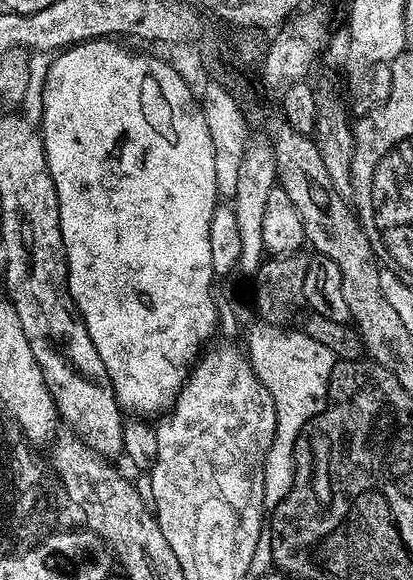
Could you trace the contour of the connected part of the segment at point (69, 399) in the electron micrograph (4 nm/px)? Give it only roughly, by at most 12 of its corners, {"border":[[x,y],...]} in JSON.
{"border":[[95,378],[80,394],[52,394],[69,433],[107,460],[122,454],[124,411],[110,378]]}

